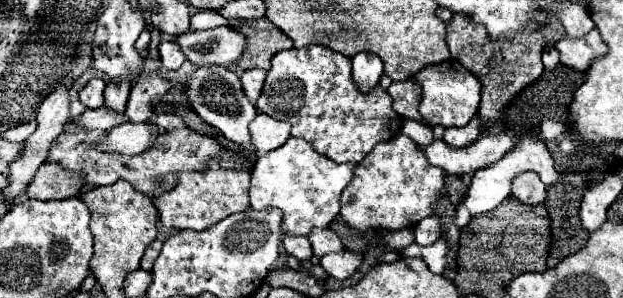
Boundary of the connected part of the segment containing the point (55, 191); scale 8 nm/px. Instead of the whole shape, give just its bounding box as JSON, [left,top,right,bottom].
[27,162,83,200]

